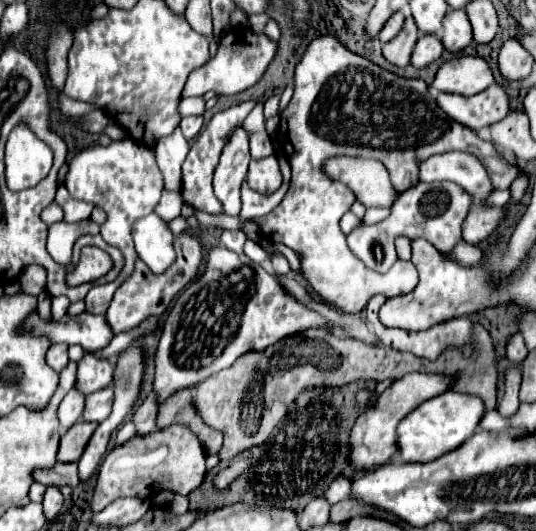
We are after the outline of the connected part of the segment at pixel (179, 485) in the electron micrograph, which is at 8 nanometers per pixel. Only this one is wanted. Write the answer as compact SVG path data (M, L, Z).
M172 424L172 428L164 428L148 436L132 436L128 442L118 444L104 458L92 498L92 510L98 512L122 496L138 496L148 500L152 490L190 494L202 484L204 472L206 452L200 448L200 440L196 440L196 436L192 436L192 432L182 424Z

